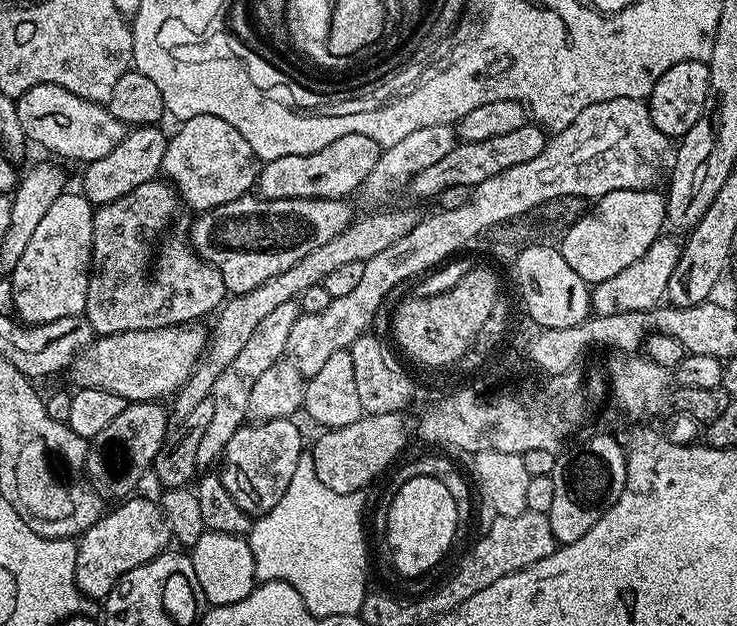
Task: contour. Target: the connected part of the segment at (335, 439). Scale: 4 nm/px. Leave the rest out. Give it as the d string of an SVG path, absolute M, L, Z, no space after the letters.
M399 412L377 416L365 414L358 422L345 428L329 428L321 431L316 445L313 448L311 445L310 448L314 471L318 474L318 482L334 490L334 494L345 496L351 492L363 493L364 487L375 476L382 475L384 471L387 473L401 459L399 458L400 451L408 444L408 432L404 429L404 418Z

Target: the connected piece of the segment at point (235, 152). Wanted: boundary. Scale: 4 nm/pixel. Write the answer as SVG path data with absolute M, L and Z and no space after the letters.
M198 114L194 118L183 121L179 127L180 133L169 139L162 172L181 201L193 208L193 213L208 212L211 208L217 208L226 202L249 195L257 187L258 161L254 150L250 150L250 142L246 142L246 138L242 138L242 134L238 134L238 130L230 126L230 122L222 118L214 118L214 114Z

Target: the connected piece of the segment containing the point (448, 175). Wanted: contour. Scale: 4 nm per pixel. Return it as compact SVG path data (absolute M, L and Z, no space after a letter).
M535 122L521 126L519 130L514 130L510 134L502 134L499 138L486 138L484 142L469 144L460 142L454 150L450 150L450 154L446 154L446 158L441 158L438 162L434 162L434 166L417 172L410 188L420 196L436 196L447 188L471 190L477 184L486 182L486 178L494 178L494 174L502 174L510 170L510 166L518 166L521 162L530 162L530 158L538 158L538 154L542 154L545 143L545 129Z

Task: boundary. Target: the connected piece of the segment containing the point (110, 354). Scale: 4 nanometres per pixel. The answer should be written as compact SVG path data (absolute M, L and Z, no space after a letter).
M193 322L190 324L171 324L168 328L151 328L150 330L142 330L141 332L119 332L116 336L101 336L93 339L92 343L84 348L81 352L77 352L74 359L71 361L70 369L72 368L73 385L79 388L97 388L98 390L110 390L110 394L118 394L125 402L156 402L160 396L171 397L179 392L181 386L185 384L192 376L192 371L196 369L202 357L205 355L208 343L210 341L209 329L203 328L203 323Z

